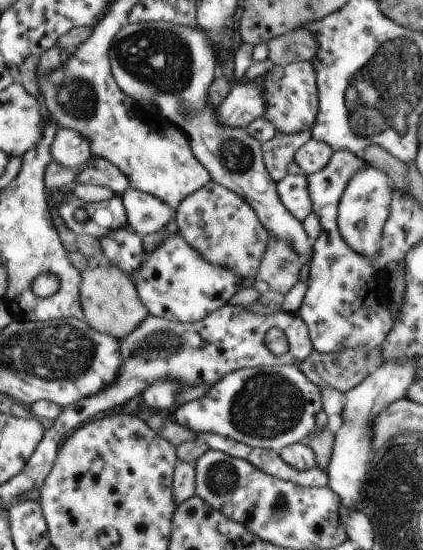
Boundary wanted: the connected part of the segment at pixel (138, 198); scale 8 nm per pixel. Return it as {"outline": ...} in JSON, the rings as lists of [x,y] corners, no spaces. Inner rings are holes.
{"outline":[[[133,187],[126,191],[123,198],[129,213],[129,225],[141,237],[158,234],[178,215],[165,201]]]}

